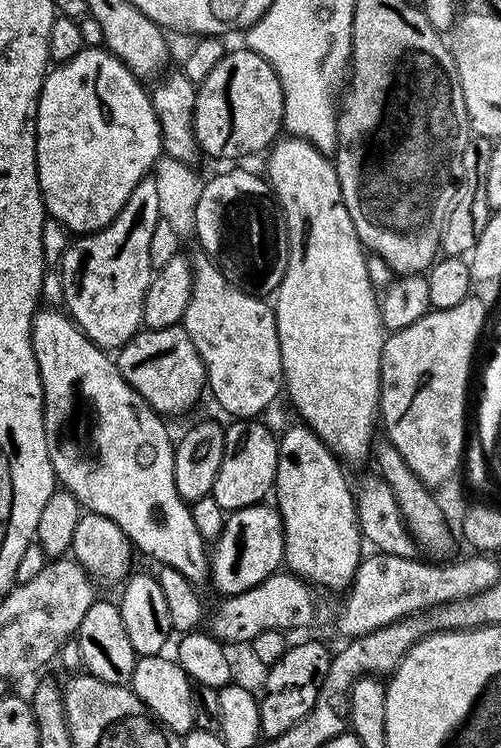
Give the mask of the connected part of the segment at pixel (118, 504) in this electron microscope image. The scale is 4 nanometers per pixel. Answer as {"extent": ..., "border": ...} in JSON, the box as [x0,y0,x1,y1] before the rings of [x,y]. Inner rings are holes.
{"extent":[32,306,209,582],"border":[[[44,306],[37,311],[36,317],[32,319],[32,349],[34,350],[34,358],[38,362],[38,370],[42,378],[42,386],[44,387],[44,429],[46,430],[46,446],[50,454],[50,462],[56,471],[56,479],[62,485],[62,488],[71,492],[77,498],[82,497],[82,504],[89,512],[96,512],[100,516],[110,518],[117,526],[122,529],[125,537],[133,544],[138,551],[144,556],[149,556],[152,560],[157,560],[157,565],[165,568],[173,568],[183,574],[189,582],[197,582],[196,580],[207,581],[209,579],[209,553],[204,552],[206,541],[202,534],[198,532],[192,517],[191,507],[182,499],[178,490],[175,489],[174,480],[174,440],[168,437],[168,428],[165,417],[159,412],[155,412],[136,388],[132,388],[128,384],[126,378],[119,373],[116,368],[115,359],[105,349],[96,347],[91,338],[81,330],[79,324],[67,311],[57,310],[55,307]],[[72,408],[76,408],[76,416],[80,416],[80,424],[87,424],[88,431],[80,432],[80,435],[72,434]]]}

